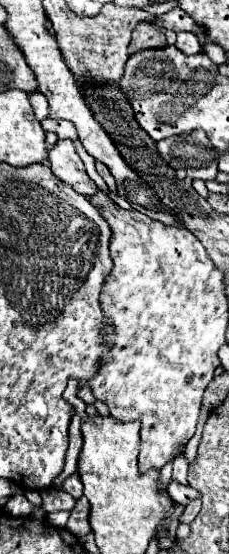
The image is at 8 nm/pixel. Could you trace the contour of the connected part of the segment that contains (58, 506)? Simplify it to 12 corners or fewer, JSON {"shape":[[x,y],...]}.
{"shape":[[52,487],[40,491],[46,513],[72,511],[76,501]]}

